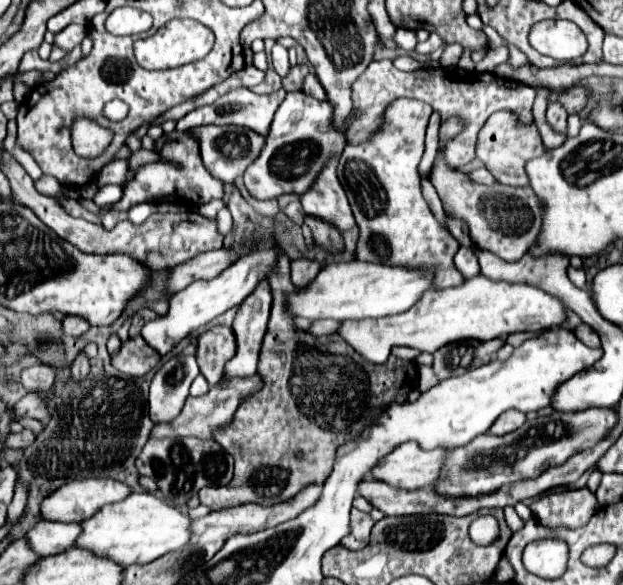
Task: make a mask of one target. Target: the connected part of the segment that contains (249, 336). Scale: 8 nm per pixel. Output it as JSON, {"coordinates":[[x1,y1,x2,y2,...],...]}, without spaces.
{"coordinates":[[262,284,258,290,254,290,252,296,248,296,238,306,238,312,232,324,236,342,238,342,238,352,226,364,224,378,252,376,254,370,258,368,258,354,262,348,262,338,266,334,266,324,270,318,270,304,272,304,270,286]]}

